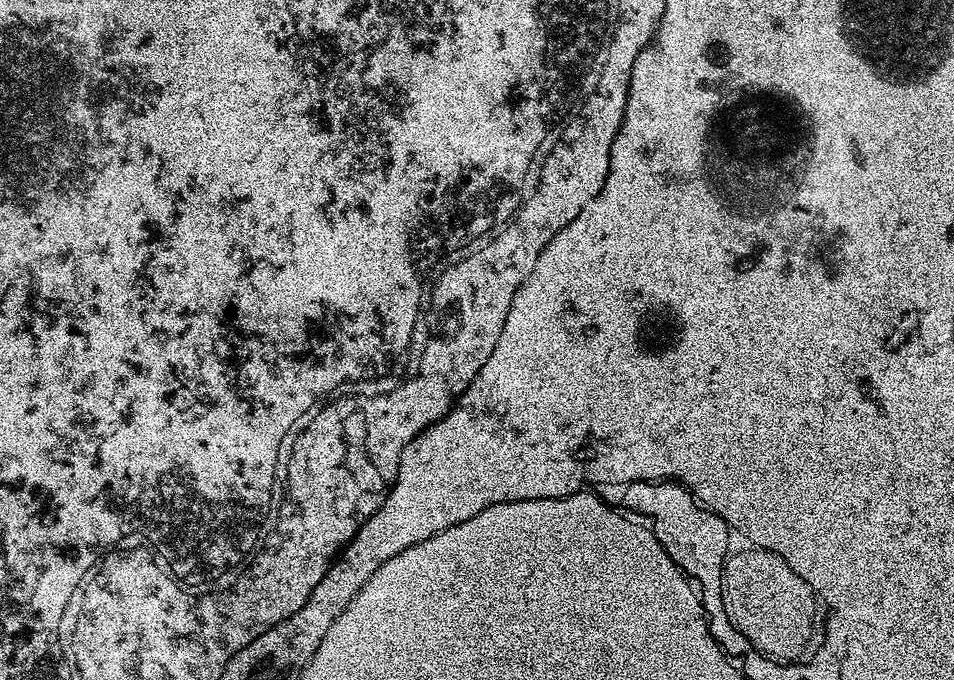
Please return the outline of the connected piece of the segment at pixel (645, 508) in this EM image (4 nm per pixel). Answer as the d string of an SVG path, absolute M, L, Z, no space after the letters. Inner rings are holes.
M635 480L633 484L623 485L622 492L624 492L625 508L623 508L623 511L627 513L629 517L642 522L643 527L652 531L652 536L658 538L661 549L668 556L668 559L673 560L676 567L683 570L685 577L691 578L693 574L698 574L698 578L702 578L701 584L712 584L712 592L716 592L718 564L720 564L720 561L724 560L730 552L730 544L728 543L730 529L724 519L717 515L716 512L709 512L701 507L699 503L694 502L691 491L685 488L683 484ZM692 552L722 552L726 556L692 556Z

